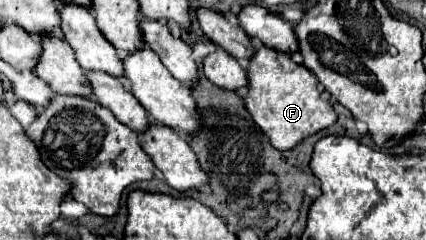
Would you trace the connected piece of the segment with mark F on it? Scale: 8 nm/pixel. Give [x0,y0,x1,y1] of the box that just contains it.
[243,46,337,150]

